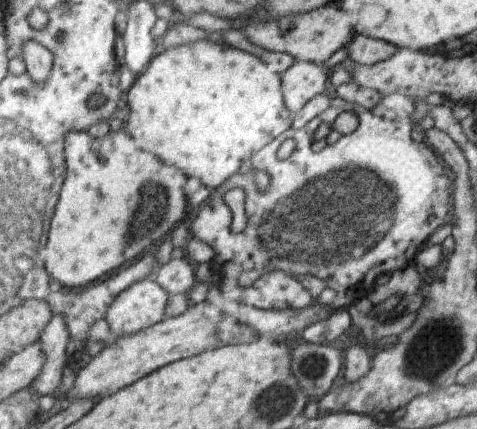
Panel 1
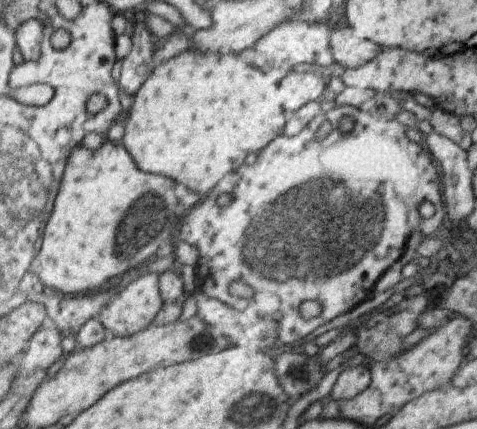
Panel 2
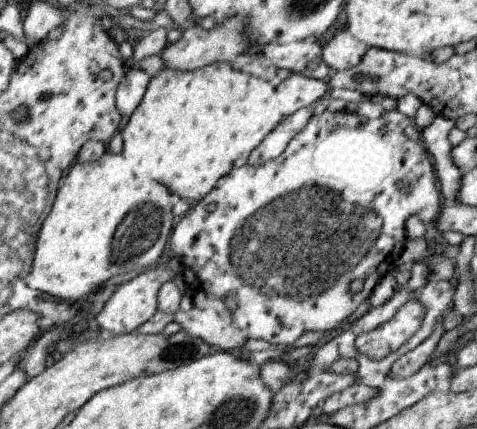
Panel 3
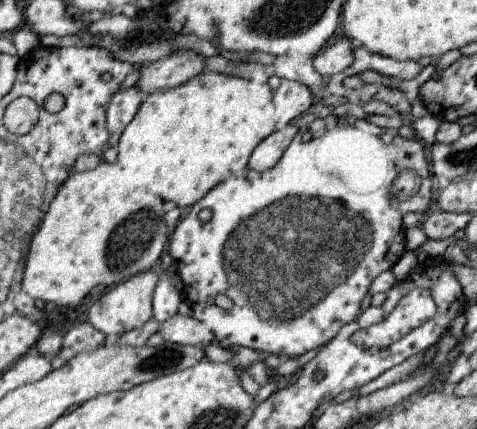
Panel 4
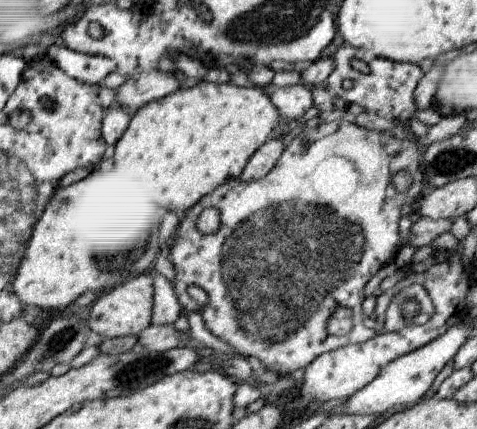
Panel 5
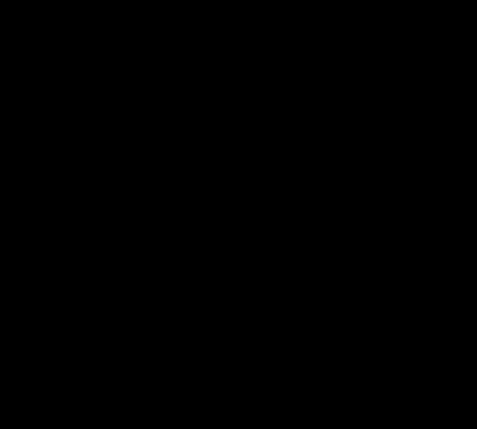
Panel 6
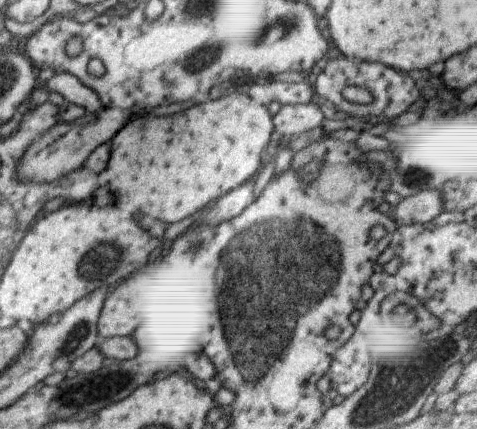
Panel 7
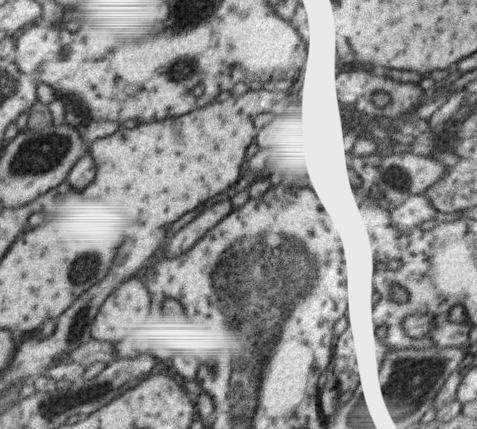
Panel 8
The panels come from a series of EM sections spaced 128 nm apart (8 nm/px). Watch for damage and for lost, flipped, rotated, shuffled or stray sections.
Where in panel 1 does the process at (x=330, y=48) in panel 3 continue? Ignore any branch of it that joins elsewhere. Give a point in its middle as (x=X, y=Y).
(x=363, y=51)

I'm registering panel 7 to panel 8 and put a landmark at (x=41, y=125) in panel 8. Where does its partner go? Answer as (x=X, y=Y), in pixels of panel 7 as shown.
(x=51, y=123)

